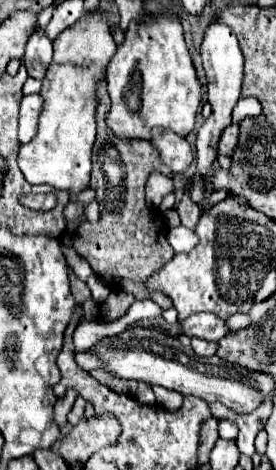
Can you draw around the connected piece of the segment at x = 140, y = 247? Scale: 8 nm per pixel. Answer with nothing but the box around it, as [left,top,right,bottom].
[74,81,174,309]

